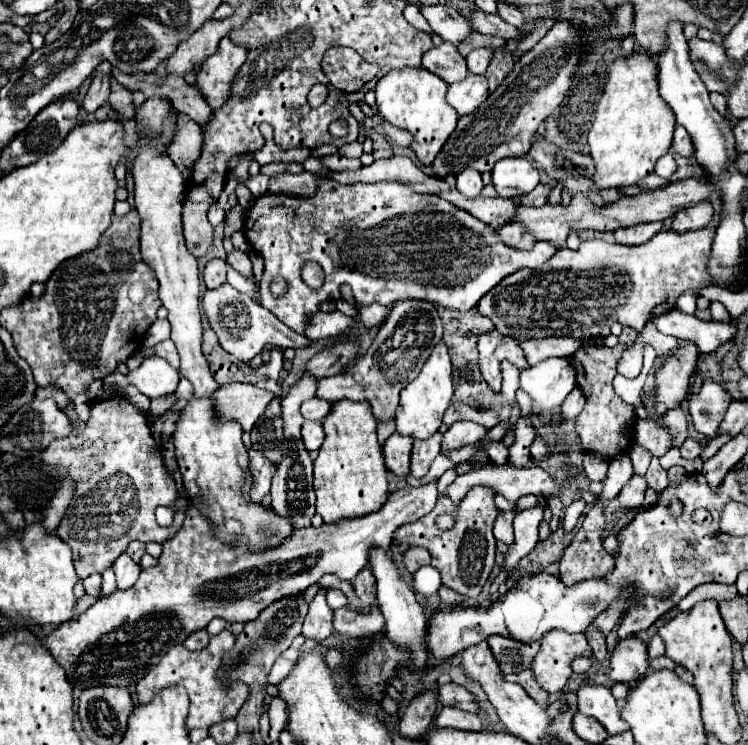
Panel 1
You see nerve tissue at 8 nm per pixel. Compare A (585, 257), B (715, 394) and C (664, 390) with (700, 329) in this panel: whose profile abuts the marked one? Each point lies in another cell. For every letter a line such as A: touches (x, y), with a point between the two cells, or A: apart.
A: touches (663, 314)
B: apart
C: touches (692, 342)

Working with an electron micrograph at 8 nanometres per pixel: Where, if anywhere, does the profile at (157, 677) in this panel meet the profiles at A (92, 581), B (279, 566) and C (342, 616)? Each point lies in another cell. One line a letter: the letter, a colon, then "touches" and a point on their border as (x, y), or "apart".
A: apart
B: touches (157, 663)
C: apart

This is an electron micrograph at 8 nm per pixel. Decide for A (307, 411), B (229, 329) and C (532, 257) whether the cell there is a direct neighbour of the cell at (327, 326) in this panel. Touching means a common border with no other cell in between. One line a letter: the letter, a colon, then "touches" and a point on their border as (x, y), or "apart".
A: apart
B: touches (308, 336)
C: touches (308, 322)

